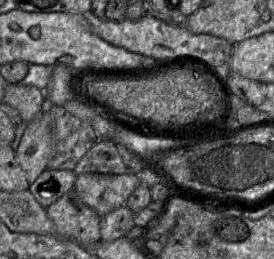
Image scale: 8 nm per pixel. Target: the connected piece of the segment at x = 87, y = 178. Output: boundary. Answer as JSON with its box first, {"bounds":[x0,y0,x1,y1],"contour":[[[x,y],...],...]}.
{"bounds":[74,173,139,218],"contour":[[[84,173],[76,177],[74,190],[85,205],[103,218],[126,205],[139,184],[137,174]]]}

